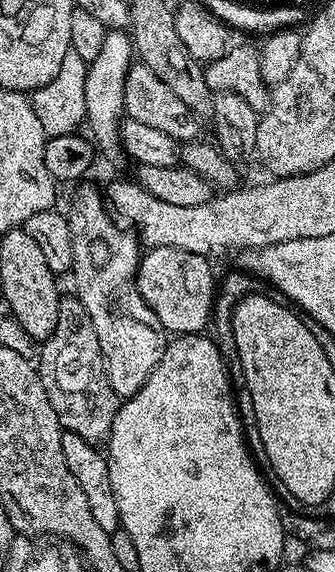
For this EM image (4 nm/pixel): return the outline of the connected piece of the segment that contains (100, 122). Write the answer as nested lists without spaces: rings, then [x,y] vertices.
[[[124,31],[105,32],[104,42],[98,51],[98,59],[87,62],[86,75],[86,125],[92,128],[91,140],[97,150],[104,153],[110,160],[122,157],[120,144],[120,122],[125,116],[124,92],[126,91],[126,75],[134,64],[132,38]]]

